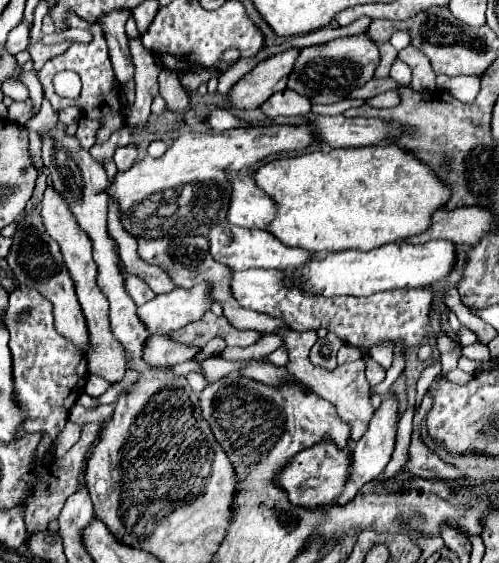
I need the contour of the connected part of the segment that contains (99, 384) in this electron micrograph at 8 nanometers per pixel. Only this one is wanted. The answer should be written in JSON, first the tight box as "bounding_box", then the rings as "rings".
{"bounding_box":[85,374,111,398],"rings":[[[91,374],[91,376],[89,376],[89,380],[87,380],[87,384],[85,384],[85,392],[87,392],[89,396],[93,396],[93,398],[95,398],[95,396],[103,394],[109,386],[111,386],[111,384],[109,384],[105,378]]]}

